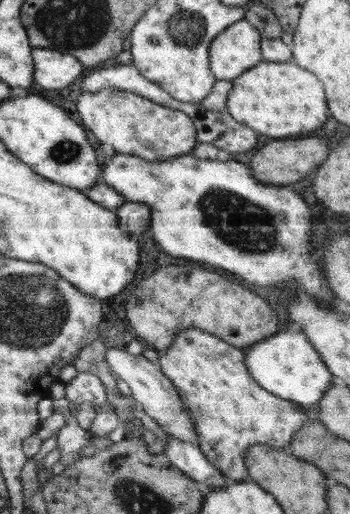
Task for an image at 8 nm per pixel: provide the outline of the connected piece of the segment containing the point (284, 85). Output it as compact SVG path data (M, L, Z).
M263 60L243 72L232 81L232 84L226 108L230 116L236 122L250 126L270 137L284 138L308 134L328 120L322 82L304 68L292 64L292 60L286 62Z

